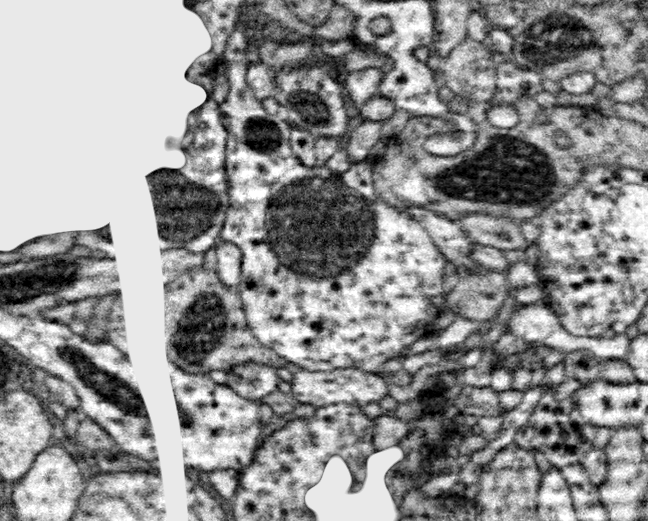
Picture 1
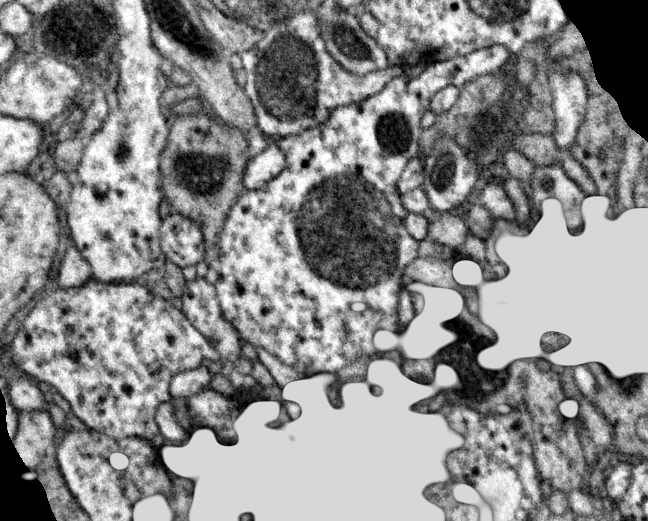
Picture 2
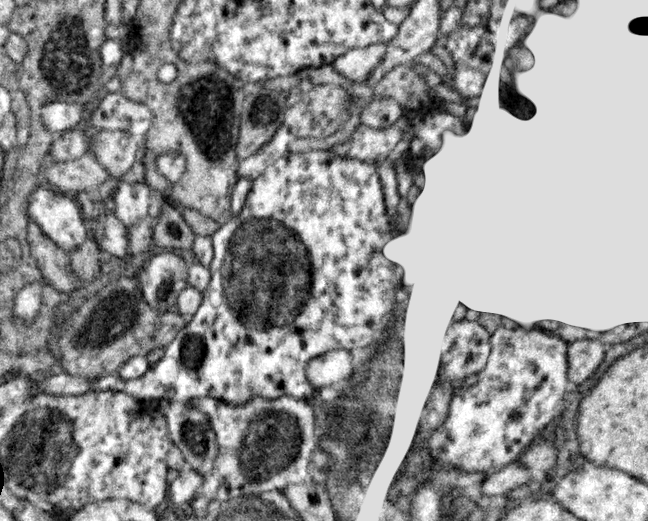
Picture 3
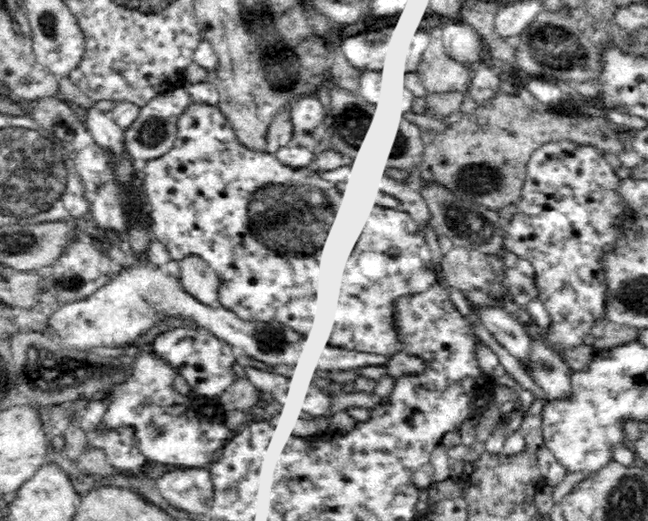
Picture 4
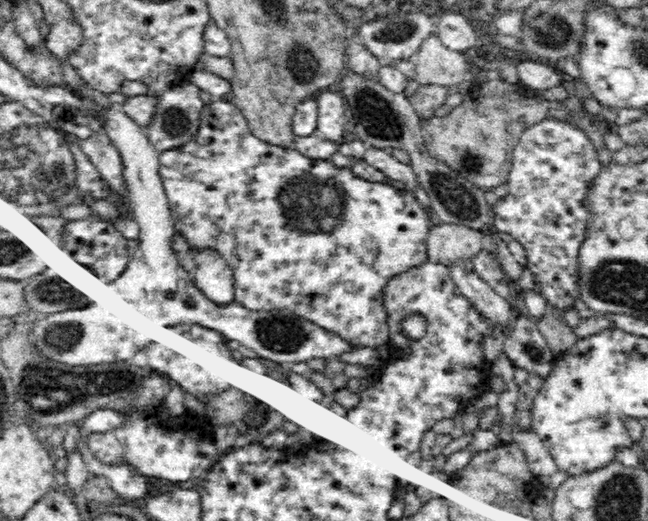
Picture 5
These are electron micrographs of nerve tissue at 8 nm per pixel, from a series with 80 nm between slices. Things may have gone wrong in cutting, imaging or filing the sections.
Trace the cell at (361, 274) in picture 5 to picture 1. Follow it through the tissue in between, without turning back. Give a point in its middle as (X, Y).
(330, 277)

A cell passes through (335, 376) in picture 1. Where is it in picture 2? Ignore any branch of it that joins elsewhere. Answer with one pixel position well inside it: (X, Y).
(201, 307)

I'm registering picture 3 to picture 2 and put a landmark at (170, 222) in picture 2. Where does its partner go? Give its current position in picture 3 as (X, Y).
(469, 359)

